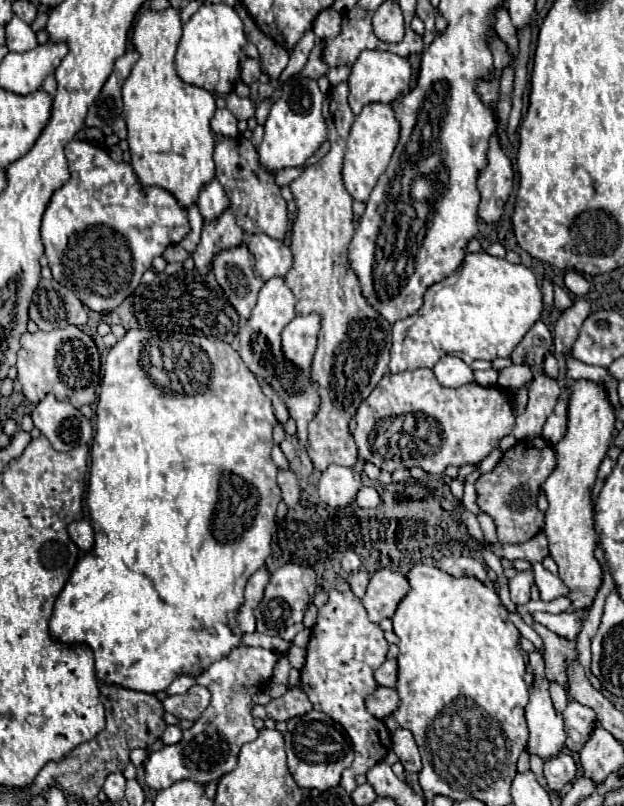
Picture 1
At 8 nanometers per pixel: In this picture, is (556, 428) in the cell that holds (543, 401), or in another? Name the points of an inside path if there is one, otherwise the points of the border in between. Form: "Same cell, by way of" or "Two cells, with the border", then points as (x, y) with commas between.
Two cells, with the border (541, 436), (544, 425), (546, 424), (546, 419), (552, 414), (555, 404), (557, 403), (557, 400), (563, 395)

